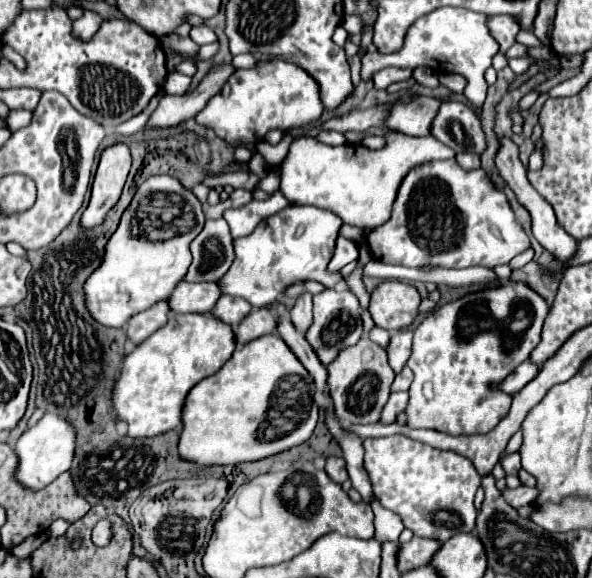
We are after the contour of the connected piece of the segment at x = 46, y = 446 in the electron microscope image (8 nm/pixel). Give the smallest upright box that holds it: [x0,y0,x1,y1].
[16,414,76,490]

